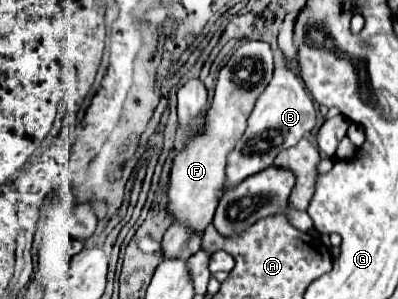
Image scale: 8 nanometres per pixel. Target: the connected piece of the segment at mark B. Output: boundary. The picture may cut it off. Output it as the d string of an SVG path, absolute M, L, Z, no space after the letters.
M286 64L278 66L274 70L274 78L256 100L256 108L248 118L248 128L244 136L238 140L236 148L228 156L228 166L226 166L228 186L234 186L240 180L248 178L250 174L268 168L280 150L296 146L298 140L304 138L304 134L312 132L316 120L318 120L318 106L310 98L300 74L290 70Z

